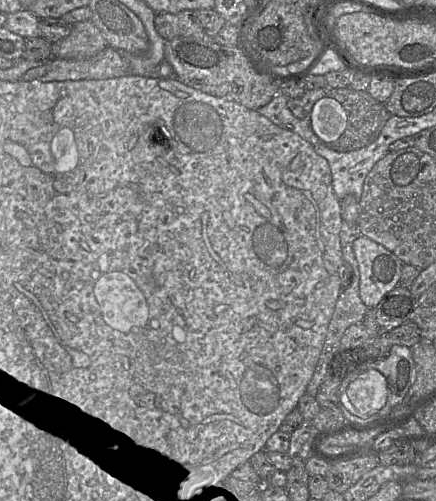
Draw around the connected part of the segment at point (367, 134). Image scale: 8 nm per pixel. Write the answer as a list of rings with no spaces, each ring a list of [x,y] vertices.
[[[327,85],[324,90],[326,92],[326,97],[331,97],[337,100],[343,106],[347,114],[347,124],[342,135],[333,142],[325,142],[318,138],[320,147],[338,153],[347,153],[359,150],[375,142],[384,125],[390,116],[392,116],[392,114],[386,109],[385,103],[379,102],[367,91],[354,90],[349,86],[343,88],[330,88]]]

